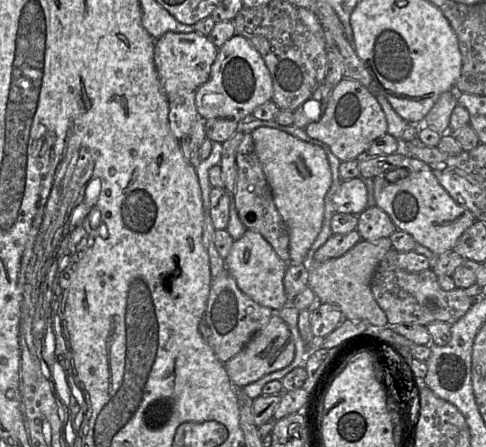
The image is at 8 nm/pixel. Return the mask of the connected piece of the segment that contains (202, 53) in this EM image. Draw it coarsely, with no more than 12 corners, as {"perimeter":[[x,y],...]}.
{"perimeter":[[195,30],[167,32],[154,62],[168,97],[197,91],[218,49]]}

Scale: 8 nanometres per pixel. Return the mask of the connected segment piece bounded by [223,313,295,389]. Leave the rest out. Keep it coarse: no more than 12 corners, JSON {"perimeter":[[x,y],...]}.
{"perimeter":[[274,313],[224,363],[236,389],[287,367],[295,344]]}

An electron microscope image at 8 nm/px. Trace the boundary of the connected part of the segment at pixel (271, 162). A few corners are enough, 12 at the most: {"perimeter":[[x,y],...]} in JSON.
{"perimeter":[[251,133],[288,230],[288,264],[307,264],[332,183],[318,145]]}

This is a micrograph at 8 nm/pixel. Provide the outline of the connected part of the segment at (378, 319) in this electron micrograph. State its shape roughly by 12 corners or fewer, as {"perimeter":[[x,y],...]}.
{"perimeter":[[389,238],[360,240],[308,263],[316,302],[344,319],[387,326],[371,279]]}

